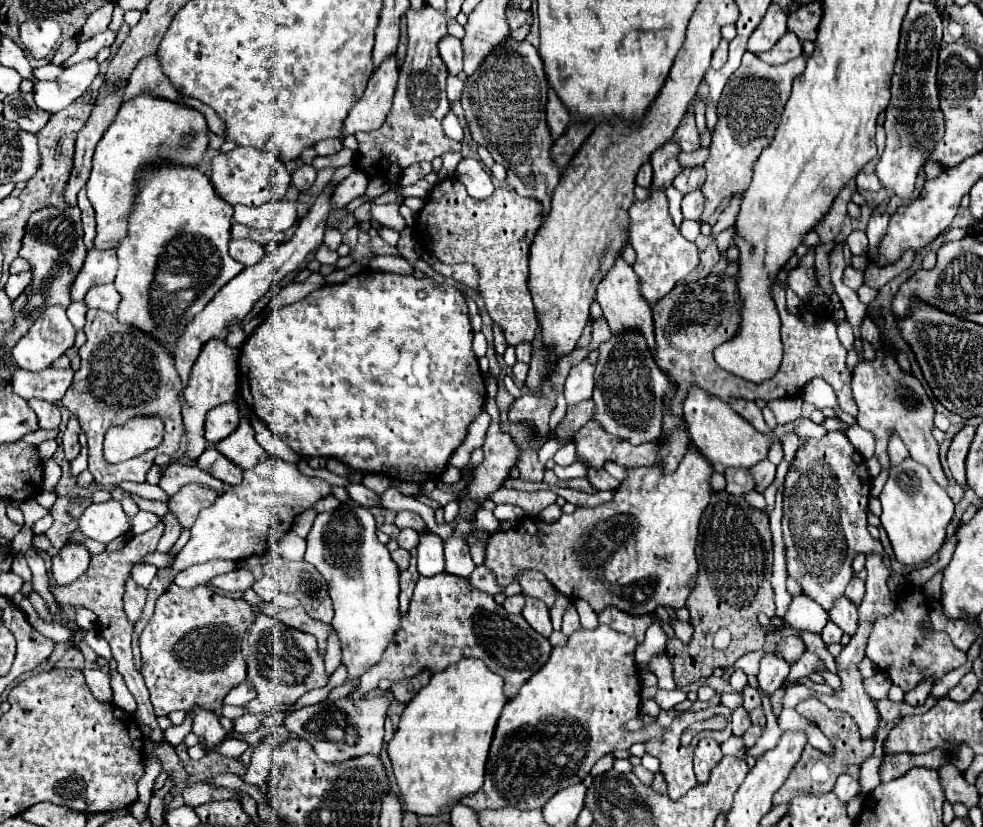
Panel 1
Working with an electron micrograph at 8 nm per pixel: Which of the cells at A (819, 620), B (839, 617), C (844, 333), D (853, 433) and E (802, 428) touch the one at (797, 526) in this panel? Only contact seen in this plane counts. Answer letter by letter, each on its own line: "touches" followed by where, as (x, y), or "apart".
A: touches (815, 600)
B: touches (834, 600)
C: apart
D: touches (854, 446)
E: touches (814, 437)

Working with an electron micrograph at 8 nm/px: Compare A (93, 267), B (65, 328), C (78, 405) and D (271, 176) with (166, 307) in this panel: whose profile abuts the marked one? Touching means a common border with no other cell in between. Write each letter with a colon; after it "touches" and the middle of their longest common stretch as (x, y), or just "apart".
A: touches (116, 263)
B: apart
C: touches (143, 332)
D: touches (219, 194)

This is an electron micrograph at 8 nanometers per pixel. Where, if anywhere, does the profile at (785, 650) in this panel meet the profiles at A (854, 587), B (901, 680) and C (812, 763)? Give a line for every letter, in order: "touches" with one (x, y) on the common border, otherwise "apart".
A: apart
B: apart
C: apart

